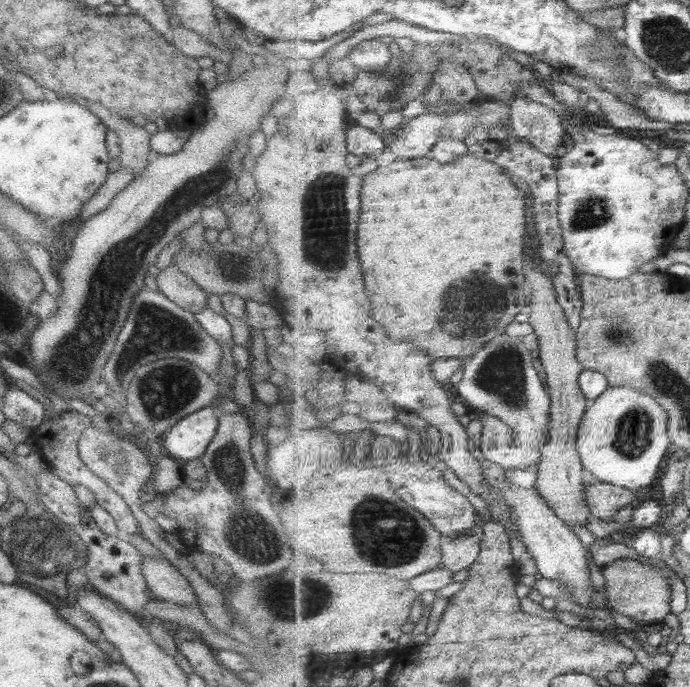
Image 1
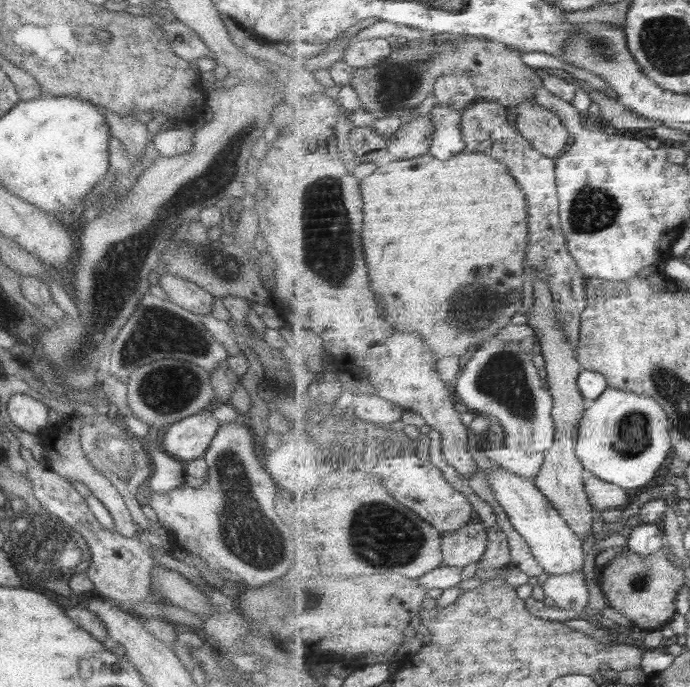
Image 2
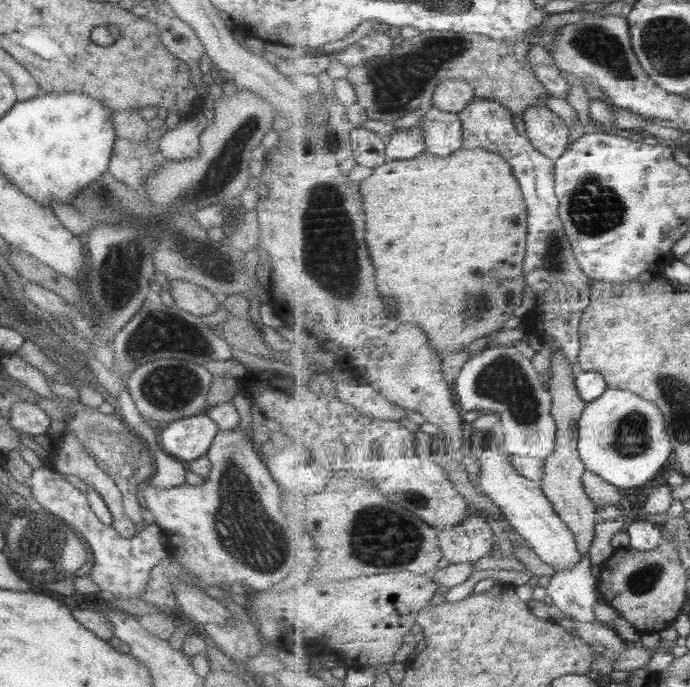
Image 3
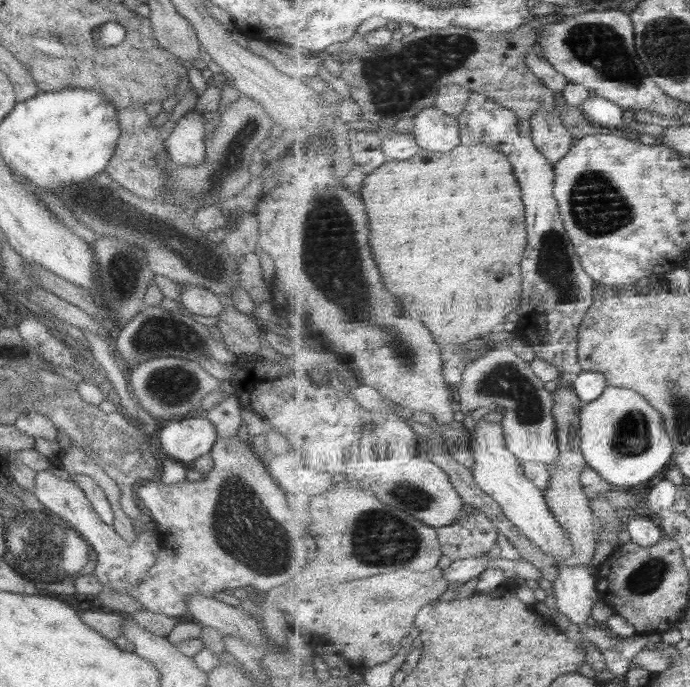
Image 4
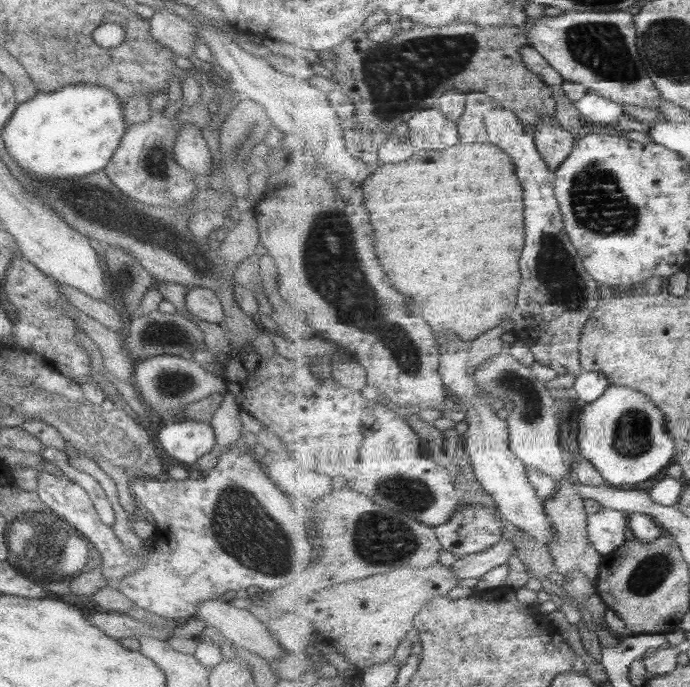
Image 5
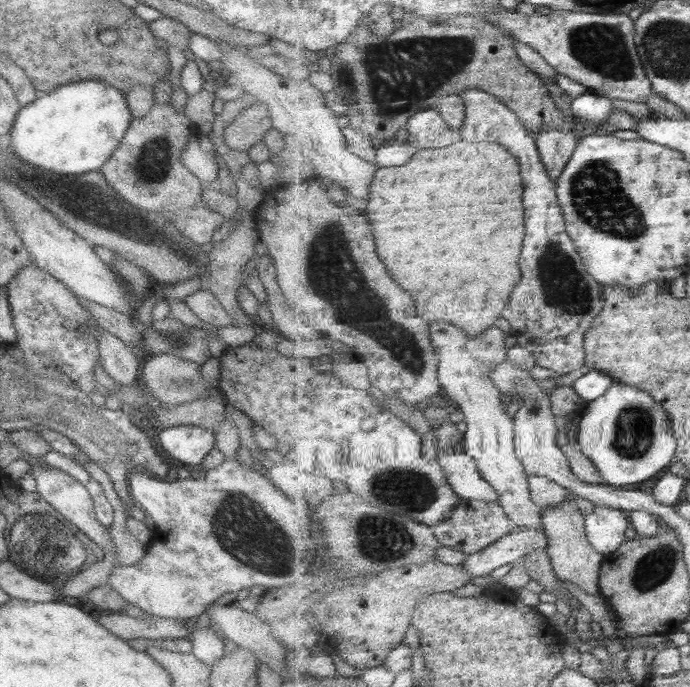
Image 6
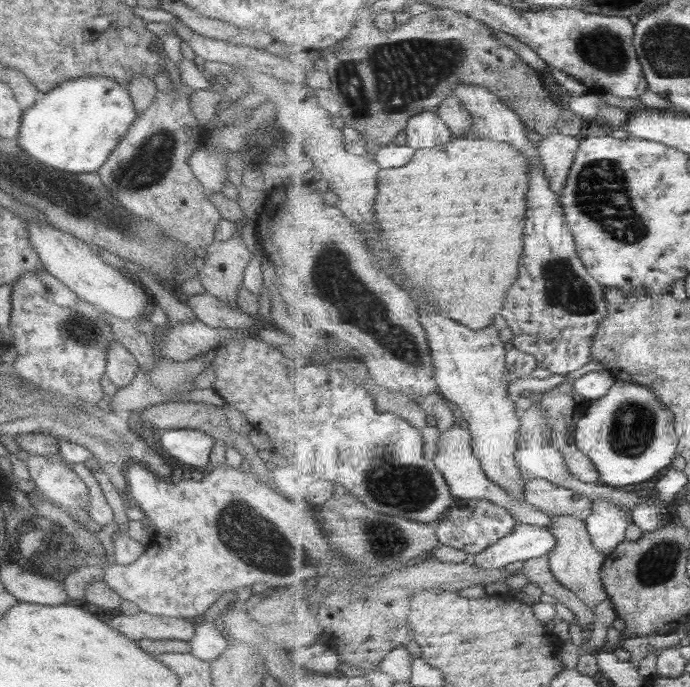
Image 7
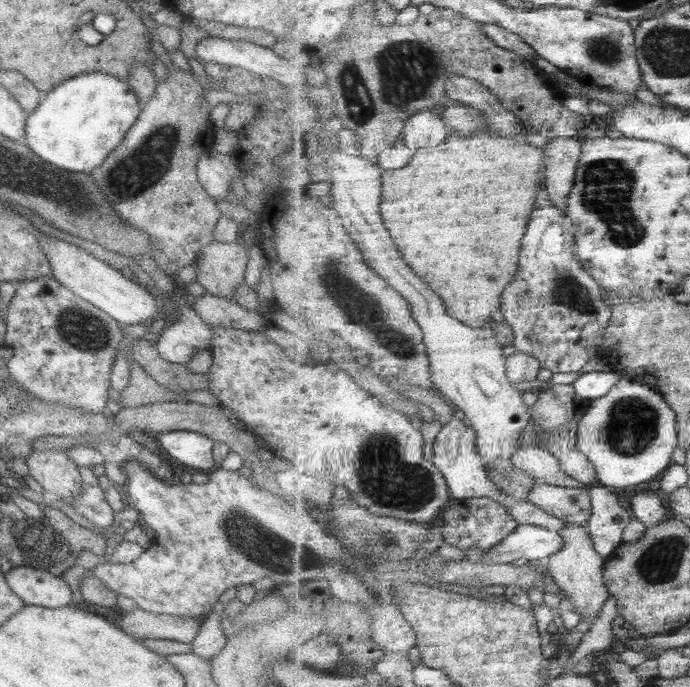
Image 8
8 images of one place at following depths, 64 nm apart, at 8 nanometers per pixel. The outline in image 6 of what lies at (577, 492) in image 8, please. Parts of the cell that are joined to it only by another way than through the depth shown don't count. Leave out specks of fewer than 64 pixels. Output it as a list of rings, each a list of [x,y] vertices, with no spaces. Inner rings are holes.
[[[546,476],[529,477],[529,482],[532,485],[533,500],[541,508],[545,514],[550,508],[563,506],[570,501],[577,501],[581,508],[581,512],[588,517],[594,513],[597,506],[590,500],[581,498],[575,493],[569,491],[568,488],[561,486],[558,482],[551,480]]]

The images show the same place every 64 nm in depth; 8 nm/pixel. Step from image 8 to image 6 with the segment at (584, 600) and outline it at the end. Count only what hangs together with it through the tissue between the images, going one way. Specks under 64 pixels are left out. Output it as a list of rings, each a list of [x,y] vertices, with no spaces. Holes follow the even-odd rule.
[[[570,501],[563,506],[550,508],[544,514],[544,524],[549,536],[547,552],[552,558],[556,572],[561,580],[573,582],[592,596],[604,598],[601,587],[601,570],[607,556],[596,550],[587,533],[587,517],[581,512],[577,501]]]

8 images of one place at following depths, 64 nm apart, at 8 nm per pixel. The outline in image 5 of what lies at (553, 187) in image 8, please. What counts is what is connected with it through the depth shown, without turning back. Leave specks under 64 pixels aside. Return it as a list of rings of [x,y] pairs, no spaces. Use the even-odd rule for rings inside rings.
[[[556,116],[540,118],[537,125],[537,146],[545,155],[546,162],[556,173],[562,164],[570,158],[578,144],[578,137],[572,132],[565,130]]]

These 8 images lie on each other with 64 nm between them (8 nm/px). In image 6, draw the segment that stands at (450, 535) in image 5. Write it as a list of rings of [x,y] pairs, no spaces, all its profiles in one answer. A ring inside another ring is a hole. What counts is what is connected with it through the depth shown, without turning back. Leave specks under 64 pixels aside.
[[[473,499],[463,500],[448,520],[435,527],[435,531],[444,547],[461,551],[470,556],[505,538],[514,531],[514,527],[513,520],[500,503]]]

